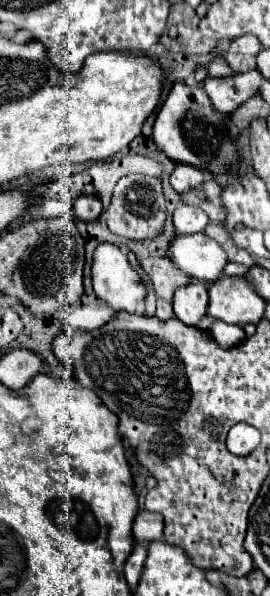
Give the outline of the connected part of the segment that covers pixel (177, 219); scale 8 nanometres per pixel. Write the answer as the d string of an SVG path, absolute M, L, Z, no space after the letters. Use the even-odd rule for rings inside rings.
M179 205L173 211L173 225L175 225L177 235L199 233L199 231L203 231L207 227L207 223L209 223L209 217L199 207Z

